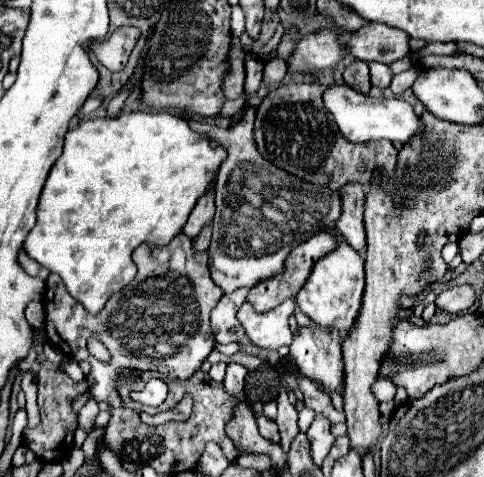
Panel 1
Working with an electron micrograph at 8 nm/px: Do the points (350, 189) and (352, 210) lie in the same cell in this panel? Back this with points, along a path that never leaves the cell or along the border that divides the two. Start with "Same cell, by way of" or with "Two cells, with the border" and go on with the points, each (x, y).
Same cell, by way of (349, 200)

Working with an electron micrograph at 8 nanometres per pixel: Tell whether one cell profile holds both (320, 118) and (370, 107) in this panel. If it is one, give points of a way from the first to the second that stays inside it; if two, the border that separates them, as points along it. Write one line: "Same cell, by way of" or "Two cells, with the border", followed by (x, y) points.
Two cells, with the border (327, 89), (323, 94), (325, 106), (334, 116), (336, 127), (339, 127), (344, 139), (350, 140)

